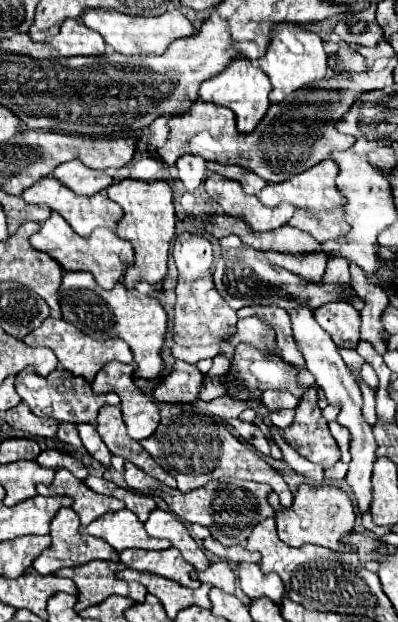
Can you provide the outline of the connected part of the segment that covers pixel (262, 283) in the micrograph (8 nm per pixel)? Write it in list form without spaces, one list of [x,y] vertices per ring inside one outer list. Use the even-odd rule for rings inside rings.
[[[241,246],[233,250],[225,250],[215,266],[213,272],[213,282],[219,290],[219,294],[225,298],[225,302],[233,308],[239,310],[243,306],[281,306],[285,310],[297,308],[297,306],[309,306],[311,310],[317,310],[319,306],[327,302],[341,302],[349,300],[353,307],[359,311],[363,310],[365,300],[355,296],[355,294],[345,294],[351,290],[349,284],[349,260],[347,258],[333,258],[327,262],[327,270],[321,278],[321,282],[307,282],[301,276],[271,264],[267,256],[261,250],[255,250],[251,246]]]

